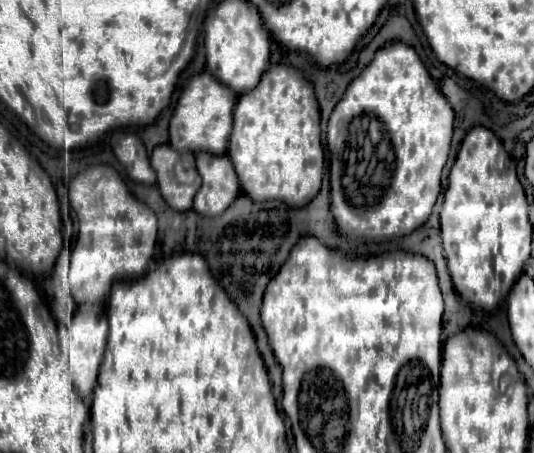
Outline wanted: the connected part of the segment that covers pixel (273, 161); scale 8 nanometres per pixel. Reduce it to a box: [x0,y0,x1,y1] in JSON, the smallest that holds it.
[228,64,324,206]

